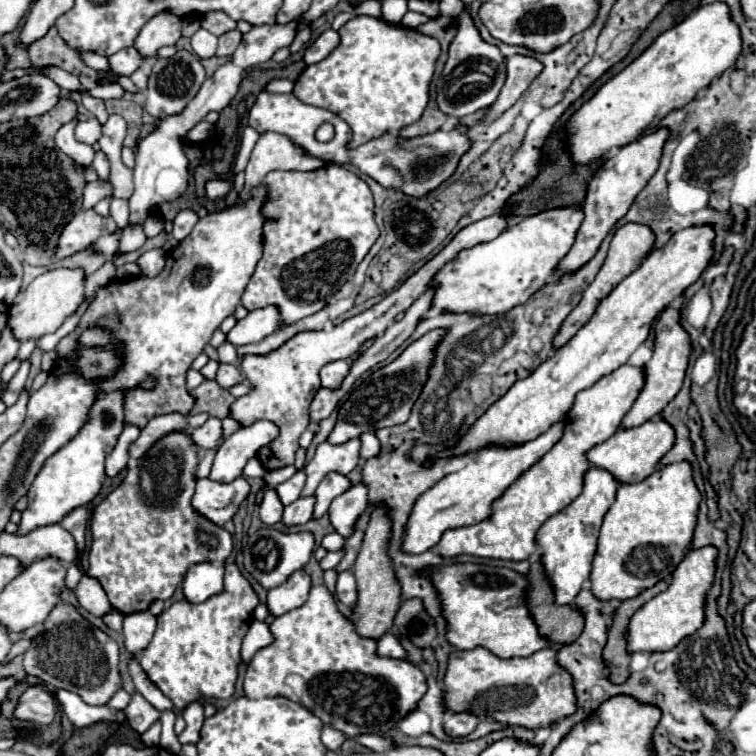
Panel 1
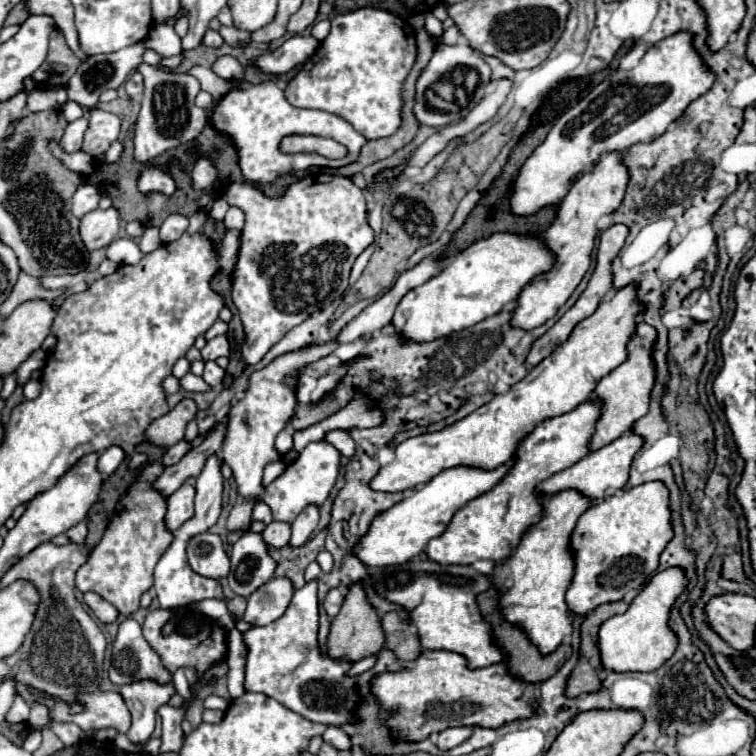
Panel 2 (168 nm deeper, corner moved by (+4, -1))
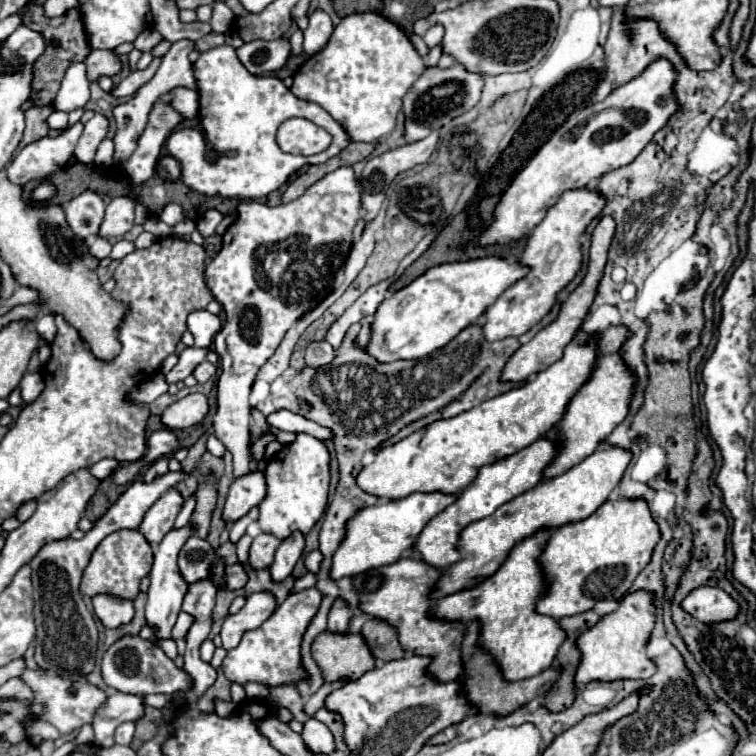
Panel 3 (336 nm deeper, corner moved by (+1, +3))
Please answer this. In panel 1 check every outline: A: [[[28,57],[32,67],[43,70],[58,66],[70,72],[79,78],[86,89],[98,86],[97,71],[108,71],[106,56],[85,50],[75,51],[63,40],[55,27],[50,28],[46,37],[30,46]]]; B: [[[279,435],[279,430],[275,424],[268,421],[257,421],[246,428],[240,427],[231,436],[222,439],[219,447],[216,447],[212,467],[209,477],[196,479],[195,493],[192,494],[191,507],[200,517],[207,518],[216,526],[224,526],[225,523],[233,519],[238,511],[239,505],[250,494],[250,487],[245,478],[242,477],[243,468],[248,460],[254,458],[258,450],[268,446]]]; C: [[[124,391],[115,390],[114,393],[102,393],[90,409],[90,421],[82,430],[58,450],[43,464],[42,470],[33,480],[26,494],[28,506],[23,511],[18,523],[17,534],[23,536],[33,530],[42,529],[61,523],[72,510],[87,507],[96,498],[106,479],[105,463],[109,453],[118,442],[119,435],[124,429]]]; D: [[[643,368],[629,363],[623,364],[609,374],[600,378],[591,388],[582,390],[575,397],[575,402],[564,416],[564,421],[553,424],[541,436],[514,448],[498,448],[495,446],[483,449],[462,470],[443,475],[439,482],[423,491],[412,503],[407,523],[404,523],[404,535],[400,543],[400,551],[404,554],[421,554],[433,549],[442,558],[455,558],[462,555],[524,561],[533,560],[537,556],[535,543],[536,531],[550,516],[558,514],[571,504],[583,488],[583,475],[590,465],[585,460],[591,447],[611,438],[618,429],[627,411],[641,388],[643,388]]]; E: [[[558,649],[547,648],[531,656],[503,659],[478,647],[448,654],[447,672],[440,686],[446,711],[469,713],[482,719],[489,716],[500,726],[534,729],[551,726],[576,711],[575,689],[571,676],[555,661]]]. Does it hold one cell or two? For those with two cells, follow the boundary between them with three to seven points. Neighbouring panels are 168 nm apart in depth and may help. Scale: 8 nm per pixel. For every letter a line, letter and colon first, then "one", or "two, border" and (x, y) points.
A: two, border (78, 51), (78, 56), (96, 71)
B: two, border (208, 477), (213, 481), (219, 482), (229, 482), (236, 477), (241, 477)
C: one
D: two, border (564, 421), (560, 438), (491, 502), (485, 518), (448, 529), (433, 548)
E: one

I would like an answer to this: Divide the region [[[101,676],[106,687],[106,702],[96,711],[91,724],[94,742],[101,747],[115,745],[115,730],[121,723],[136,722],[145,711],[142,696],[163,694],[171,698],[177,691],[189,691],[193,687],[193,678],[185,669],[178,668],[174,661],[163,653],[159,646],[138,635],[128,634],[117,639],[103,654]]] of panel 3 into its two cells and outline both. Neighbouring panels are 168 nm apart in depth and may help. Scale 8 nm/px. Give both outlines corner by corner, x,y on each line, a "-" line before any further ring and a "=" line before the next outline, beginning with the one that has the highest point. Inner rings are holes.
136,634
122,636
105,651
101,660
101,673
108,687
130,695
163,694
171,698
177,691
189,691
193,687
193,678
185,669
178,668
151,640
142,639
=
106,687
106,702
96,711
91,724
94,742
101,747
115,745
115,730
121,723
136,722
145,711
142,696

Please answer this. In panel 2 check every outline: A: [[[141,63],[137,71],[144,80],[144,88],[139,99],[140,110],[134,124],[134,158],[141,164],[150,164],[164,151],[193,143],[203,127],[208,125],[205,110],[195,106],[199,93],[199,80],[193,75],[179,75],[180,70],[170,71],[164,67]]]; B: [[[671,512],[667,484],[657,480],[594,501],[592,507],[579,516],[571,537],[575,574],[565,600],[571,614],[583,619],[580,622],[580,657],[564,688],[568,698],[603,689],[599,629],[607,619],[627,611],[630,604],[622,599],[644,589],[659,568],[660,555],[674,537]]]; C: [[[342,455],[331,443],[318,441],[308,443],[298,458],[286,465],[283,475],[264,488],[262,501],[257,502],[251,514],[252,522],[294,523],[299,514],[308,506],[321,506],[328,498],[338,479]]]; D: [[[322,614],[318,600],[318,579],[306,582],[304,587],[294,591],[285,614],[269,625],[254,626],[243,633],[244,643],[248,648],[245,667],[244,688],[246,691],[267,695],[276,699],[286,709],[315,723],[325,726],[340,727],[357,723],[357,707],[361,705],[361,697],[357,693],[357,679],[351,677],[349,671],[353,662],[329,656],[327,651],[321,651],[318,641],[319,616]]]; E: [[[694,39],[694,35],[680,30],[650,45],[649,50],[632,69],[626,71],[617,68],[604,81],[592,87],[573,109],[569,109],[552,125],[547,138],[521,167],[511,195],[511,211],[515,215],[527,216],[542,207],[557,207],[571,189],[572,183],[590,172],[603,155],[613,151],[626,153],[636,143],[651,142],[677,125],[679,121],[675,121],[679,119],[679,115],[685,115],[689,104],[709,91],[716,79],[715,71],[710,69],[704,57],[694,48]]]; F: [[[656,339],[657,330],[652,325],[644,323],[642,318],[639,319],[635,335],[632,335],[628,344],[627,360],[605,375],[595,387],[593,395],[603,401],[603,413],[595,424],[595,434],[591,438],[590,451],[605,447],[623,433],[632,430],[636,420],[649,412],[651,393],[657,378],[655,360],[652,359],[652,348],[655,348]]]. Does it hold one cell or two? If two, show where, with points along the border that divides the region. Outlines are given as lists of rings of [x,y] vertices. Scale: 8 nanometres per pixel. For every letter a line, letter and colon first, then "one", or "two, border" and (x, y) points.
A: one
B: two, border (621, 600), (605, 602), (582, 617)
C: two, border (262, 499), (270, 508), (271, 517), (274, 520)
D: one
E: one
F: one

